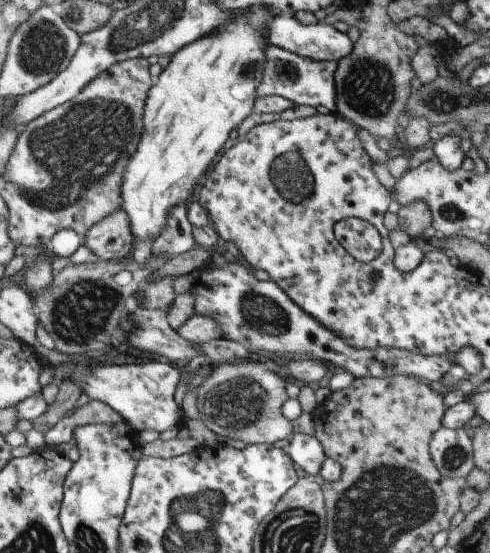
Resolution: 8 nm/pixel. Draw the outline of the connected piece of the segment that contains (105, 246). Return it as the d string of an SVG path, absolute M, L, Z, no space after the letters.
M125 210L113 212L103 222L99 222L99 226L95 226L91 232L87 232L87 236L83 238L86 241L86 246L99 260L125 260L125 256L131 252L131 248L134 248L136 243L135 234L131 232L131 222L129 222L129 216Z

